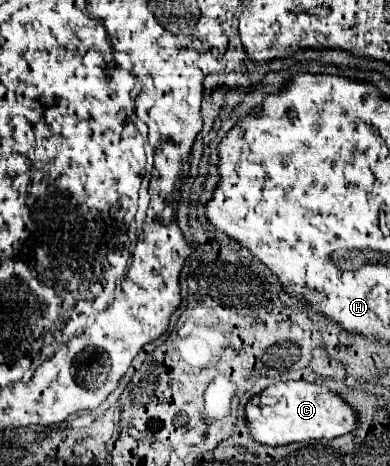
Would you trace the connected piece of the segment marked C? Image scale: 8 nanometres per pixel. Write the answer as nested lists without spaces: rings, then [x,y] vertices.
[[[288,381],[274,383],[262,393],[254,395],[246,407],[246,423],[250,435],[264,445],[288,445],[294,441],[310,439],[334,439],[346,433],[352,433],[358,425],[358,411],[342,399],[342,395],[332,389],[306,383],[306,381]]]

